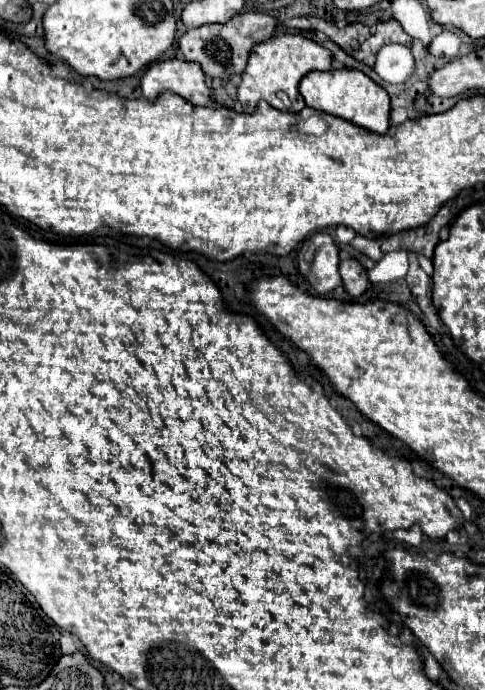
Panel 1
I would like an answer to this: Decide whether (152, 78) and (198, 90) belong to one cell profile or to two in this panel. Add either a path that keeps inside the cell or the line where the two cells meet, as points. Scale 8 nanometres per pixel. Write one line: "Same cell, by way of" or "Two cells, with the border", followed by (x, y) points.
Same cell, by way of (174, 81)

